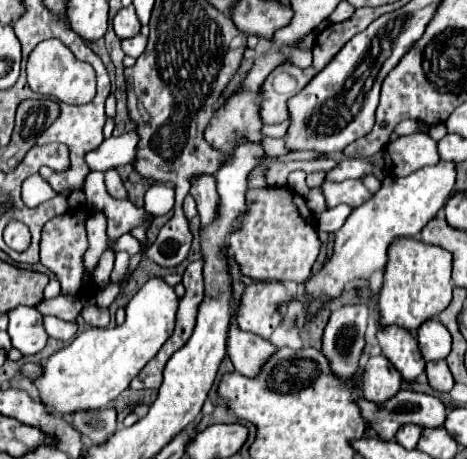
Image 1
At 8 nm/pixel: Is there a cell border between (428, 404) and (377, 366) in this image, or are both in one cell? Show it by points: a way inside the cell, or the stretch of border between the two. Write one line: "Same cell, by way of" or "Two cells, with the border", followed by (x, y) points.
Two cells, with the border (363, 398), (366, 401), (382, 406), (402, 389)

